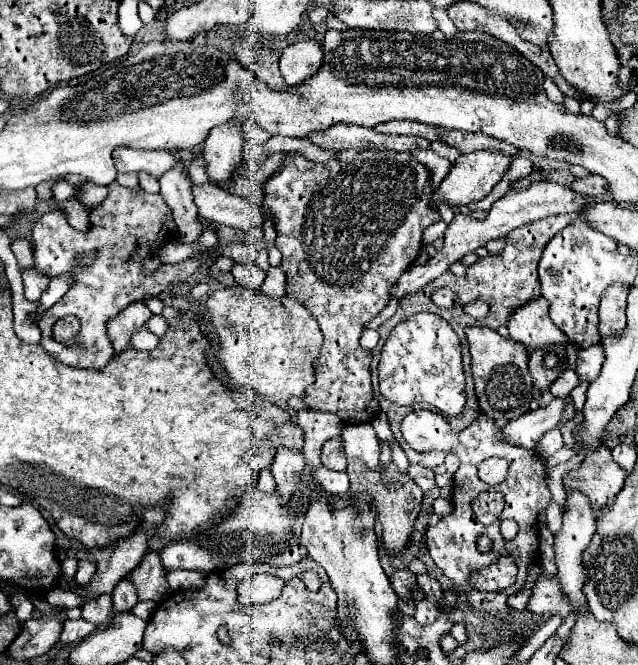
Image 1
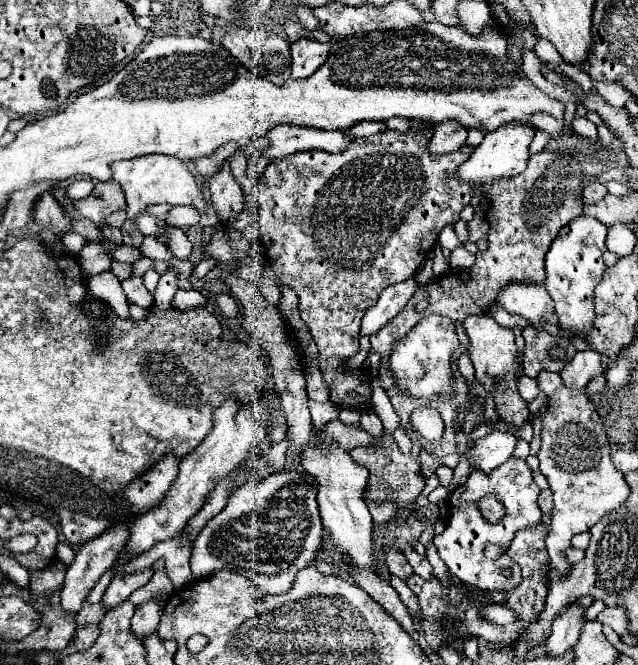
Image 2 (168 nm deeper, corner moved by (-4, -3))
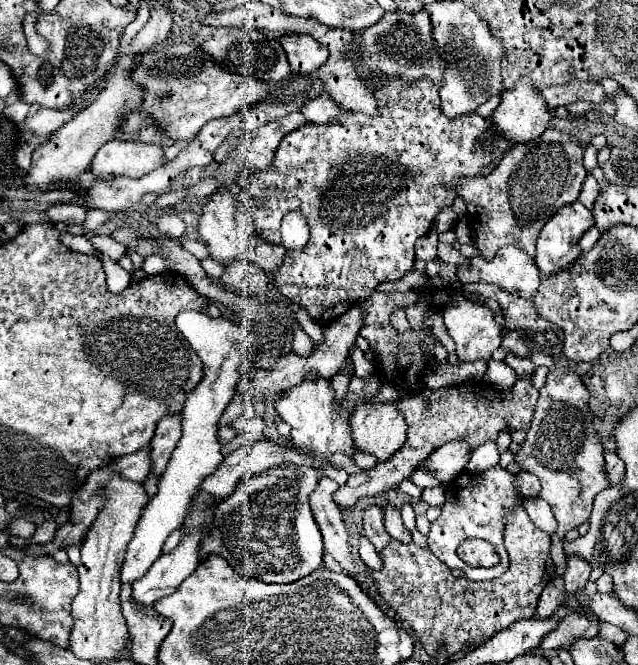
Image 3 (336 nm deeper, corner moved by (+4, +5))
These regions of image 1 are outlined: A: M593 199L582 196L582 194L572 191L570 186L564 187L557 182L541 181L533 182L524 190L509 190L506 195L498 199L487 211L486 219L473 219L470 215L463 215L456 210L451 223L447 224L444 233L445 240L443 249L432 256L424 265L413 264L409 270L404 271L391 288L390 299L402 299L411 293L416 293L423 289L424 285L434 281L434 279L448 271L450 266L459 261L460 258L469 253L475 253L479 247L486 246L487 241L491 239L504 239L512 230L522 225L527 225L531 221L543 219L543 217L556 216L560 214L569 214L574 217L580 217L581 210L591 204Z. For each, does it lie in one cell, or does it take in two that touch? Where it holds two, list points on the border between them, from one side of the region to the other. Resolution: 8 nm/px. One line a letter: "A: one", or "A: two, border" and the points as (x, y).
A: one

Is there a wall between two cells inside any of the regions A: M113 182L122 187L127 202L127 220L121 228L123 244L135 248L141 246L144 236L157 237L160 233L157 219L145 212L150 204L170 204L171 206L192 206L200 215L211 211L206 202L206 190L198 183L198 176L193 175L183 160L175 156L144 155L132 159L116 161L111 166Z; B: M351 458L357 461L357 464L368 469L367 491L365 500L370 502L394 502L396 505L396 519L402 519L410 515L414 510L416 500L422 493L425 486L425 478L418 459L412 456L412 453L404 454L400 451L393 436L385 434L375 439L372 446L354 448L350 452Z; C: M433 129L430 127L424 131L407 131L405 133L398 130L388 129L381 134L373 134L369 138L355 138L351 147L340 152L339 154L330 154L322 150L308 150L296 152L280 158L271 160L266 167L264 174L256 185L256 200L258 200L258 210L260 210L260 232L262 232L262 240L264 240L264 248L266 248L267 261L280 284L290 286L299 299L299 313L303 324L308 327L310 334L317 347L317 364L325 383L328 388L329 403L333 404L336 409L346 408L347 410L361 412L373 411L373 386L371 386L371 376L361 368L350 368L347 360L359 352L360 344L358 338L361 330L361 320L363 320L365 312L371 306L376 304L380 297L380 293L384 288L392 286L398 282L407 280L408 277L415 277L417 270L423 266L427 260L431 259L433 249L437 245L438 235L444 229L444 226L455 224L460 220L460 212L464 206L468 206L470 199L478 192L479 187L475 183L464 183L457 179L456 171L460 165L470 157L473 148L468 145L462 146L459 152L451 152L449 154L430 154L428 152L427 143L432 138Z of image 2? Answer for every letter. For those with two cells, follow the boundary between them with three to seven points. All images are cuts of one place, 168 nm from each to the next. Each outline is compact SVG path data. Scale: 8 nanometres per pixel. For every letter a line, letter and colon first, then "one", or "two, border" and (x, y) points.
A: two, border (144, 211), (140, 212), (134, 219), (134, 224), (143, 236)
B: one
C: one

